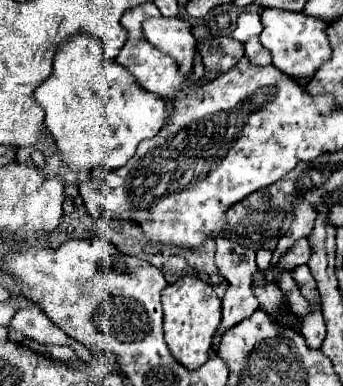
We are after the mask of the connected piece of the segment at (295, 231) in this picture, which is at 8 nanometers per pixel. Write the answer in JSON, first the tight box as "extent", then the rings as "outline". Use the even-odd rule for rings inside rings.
{"extent":[272,200,316,264],"outline":[[[296,200],[296,220],[292,222],[292,228],[280,238],[280,242],[274,250],[272,264],[276,264],[284,256],[284,252],[288,252],[292,248],[292,244],[296,240],[310,234],[312,226],[314,226],[314,220],[316,220],[316,212],[312,210],[312,206],[306,200]]]}

